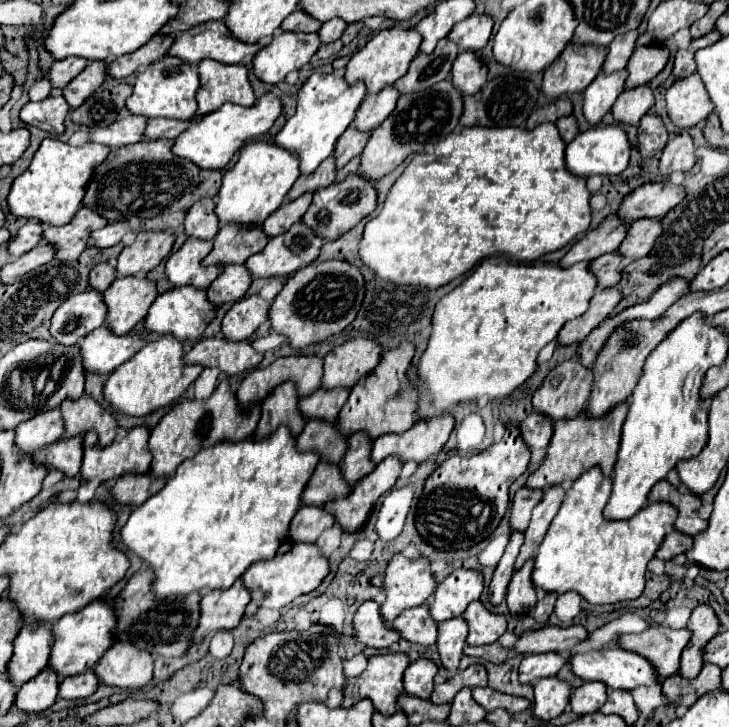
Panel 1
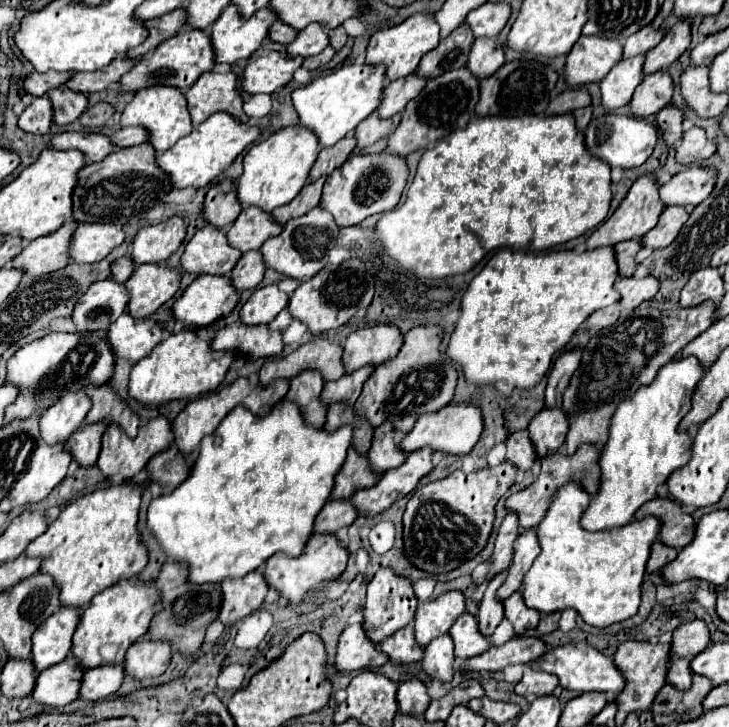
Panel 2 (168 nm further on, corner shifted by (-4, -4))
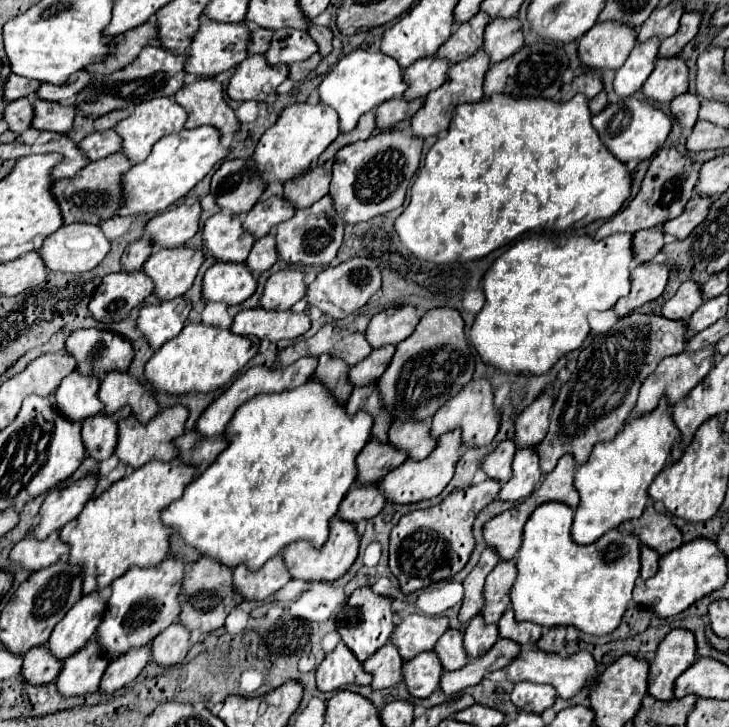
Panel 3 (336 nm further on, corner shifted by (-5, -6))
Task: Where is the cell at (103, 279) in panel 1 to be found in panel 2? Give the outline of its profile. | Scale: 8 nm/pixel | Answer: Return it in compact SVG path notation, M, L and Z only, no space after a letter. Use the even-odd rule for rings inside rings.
M124 255L124 257L120 257L118 261L114 261L110 269L112 269L112 279L124 283L124 281L128 281L128 277L130 277L132 271L134 271L134 261L132 261L132 257Z

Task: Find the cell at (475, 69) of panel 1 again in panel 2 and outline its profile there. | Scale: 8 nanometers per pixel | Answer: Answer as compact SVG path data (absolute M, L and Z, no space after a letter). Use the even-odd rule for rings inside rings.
M478 37L472 45L468 67L476 77L486 79L490 77L500 65L504 63L504 47L496 43L494 37Z

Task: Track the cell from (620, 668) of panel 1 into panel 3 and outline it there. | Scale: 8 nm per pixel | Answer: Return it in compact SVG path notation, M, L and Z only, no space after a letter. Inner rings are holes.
M525 649L521 655L507 667L509 681L521 683L521 681L531 681L531 683L549 683L557 689L557 695L563 699L575 697L583 687L593 687L597 683L597 663L587 649L579 649L573 655L561 657L561 655L551 655L541 649Z

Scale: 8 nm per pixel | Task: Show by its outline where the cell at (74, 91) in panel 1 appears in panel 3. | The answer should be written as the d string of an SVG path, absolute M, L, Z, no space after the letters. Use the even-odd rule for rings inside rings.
M35 99L33 107L37 111L33 119L33 127L41 131L57 131L57 133L67 133L73 127L73 117L77 113L75 105L61 105L55 101L45 101L45 99Z

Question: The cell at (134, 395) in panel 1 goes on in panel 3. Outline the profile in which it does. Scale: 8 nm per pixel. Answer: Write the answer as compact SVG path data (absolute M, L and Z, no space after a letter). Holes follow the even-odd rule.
M187 323L183 331L161 345L159 351L145 365L145 381L167 395L183 395L183 393L213 393L225 383L229 383L257 353L257 341L249 337L233 335L229 329L215 329L203 323Z

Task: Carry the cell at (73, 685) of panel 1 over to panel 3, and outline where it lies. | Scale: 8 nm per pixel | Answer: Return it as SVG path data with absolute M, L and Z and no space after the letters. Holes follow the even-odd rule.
M141 647L141 649L133 649L117 659L109 661L109 667L105 669L103 677L101 677L101 685L99 685L99 693L103 695L111 695L117 689L125 687L127 683L131 683L141 669L149 663L151 655L149 655L149 647Z

